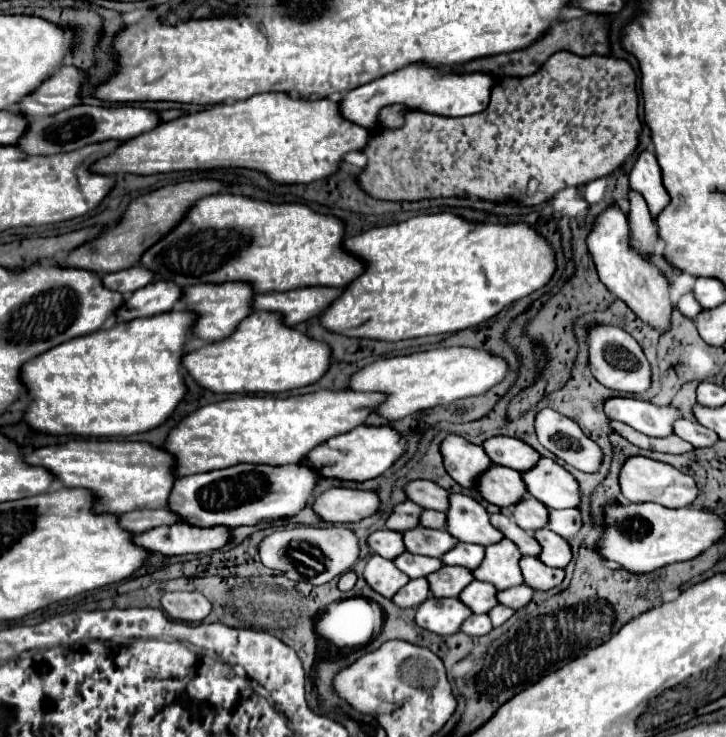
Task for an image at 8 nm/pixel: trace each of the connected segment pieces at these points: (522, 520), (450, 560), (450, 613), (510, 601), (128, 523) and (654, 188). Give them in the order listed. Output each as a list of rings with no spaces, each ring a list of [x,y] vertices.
[[[523,497],[521,503],[515,505],[513,519],[521,529],[533,533],[549,525],[549,509],[541,505],[541,501],[537,501],[535,497]]]
[[[459,543],[449,553],[443,555],[443,563],[447,565],[463,565],[467,569],[477,569],[485,557],[485,547],[473,543]]]
[[[429,597],[427,601],[423,601],[417,607],[417,615],[415,621],[419,627],[437,633],[437,635],[453,635],[461,629],[463,621],[473,615],[473,611],[459,601],[457,597],[449,597],[449,599],[437,599],[437,597]]]
[[[519,585],[519,587],[513,587],[513,589],[499,591],[497,599],[503,605],[509,605],[511,609],[521,609],[521,607],[525,607],[533,599],[533,593],[535,591],[529,585]]]
[[[163,507],[163,509],[139,509],[139,511],[129,511],[125,515],[119,517],[121,521],[121,527],[129,529],[131,533],[145,533],[153,527],[159,527],[159,525],[173,525],[173,523],[179,523],[181,517]]]
[[[643,151],[637,157],[631,171],[631,189],[637,191],[647,201],[653,221],[657,219],[657,213],[661,213],[669,205],[669,193],[663,185],[661,167],[653,153]]]

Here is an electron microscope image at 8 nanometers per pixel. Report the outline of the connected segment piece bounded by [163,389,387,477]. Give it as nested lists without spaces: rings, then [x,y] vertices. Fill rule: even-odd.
[[[319,389],[315,393],[291,397],[239,395],[193,411],[171,429],[163,445],[169,445],[169,449],[181,457],[177,469],[181,477],[237,463],[299,463],[323,441],[339,433],[349,433],[365,423],[371,411],[385,403],[385,399],[385,393],[357,393],[353,389]]]

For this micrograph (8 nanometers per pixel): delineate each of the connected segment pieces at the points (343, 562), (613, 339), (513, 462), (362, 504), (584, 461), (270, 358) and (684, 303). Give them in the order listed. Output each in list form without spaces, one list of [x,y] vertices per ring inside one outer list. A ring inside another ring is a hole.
[[[295,525],[271,533],[259,545],[259,555],[265,567],[283,571],[289,579],[309,581],[313,585],[329,583],[331,579],[349,571],[359,559],[359,537],[347,527],[307,527]]]
[[[597,325],[589,331],[589,367],[601,385],[621,393],[639,393],[649,391],[651,387],[651,365],[643,349],[627,331],[619,327]]]
[[[491,437],[483,443],[483,449],[493,463],[521,473],[533,469],[533,465],[537,465],[541,459],[541,455],[531,445],[515,437]]]
[[[337,487],[315,499],[313,509],[331,523],[353,523],[371,517],[379,509],[379,495],[353,487]]]
[[[543,409],[535,417],[535,429],[541,445],[563,459],[567,465],[587,473],[595,473],[601,467],[601,447],[569,417],[553,409]]]
[[[253,311],[245,321],[241,321],[237,333],[231,337],[189,353],[189,357],[185,357],[185,369],[201,387],[213,393],[283,393],[319,381],[331,367],[331,361],[333,353],[325,341],[317,341],[301,331],[295,331],[283,321],[281,313]]]
[[[685,297],[685,299],[679,299],[677,303],[677,309],[681,309],[681,315],[685,315],[687,319],[695,319],[699,311],[703,311],[703,307],[699,305],[699,301],[695,297]]]

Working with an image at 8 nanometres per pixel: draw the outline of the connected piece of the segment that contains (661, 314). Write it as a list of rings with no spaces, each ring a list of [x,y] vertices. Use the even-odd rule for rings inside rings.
[[[617,205],[609,207],[595,221],[595,227],[587,239],[587,245],[589,245],[589,253],[593,255],[593,261],[597,265],[599,279],[605,283],[605,287],[611,293],[615,293],[617,299],[625,301],[641,321],[645,321],[659,333],[667,333],[671,329],[671,313],[675,309],[675,305],[669,297],[669,279],[661,271],[655,273],[653,263],[649,259],[641,257],[641,253],[637,253],[637,249],[633,249],[627,217]]]

